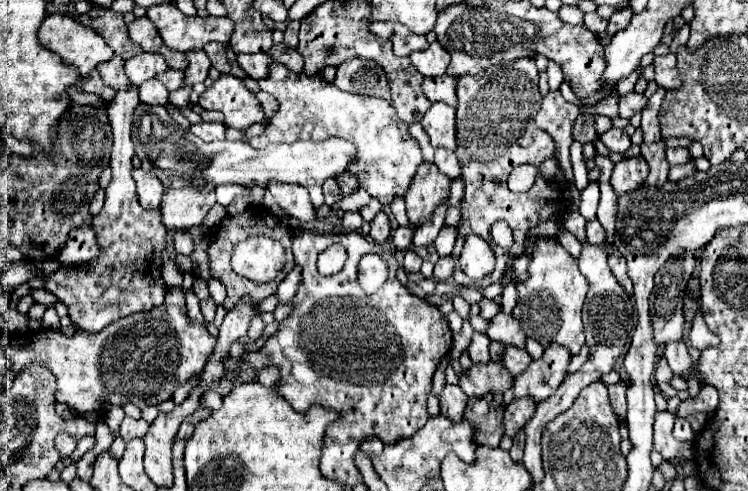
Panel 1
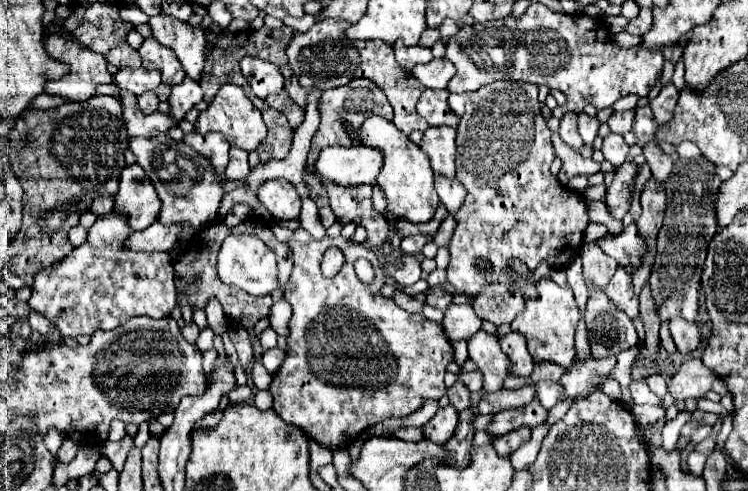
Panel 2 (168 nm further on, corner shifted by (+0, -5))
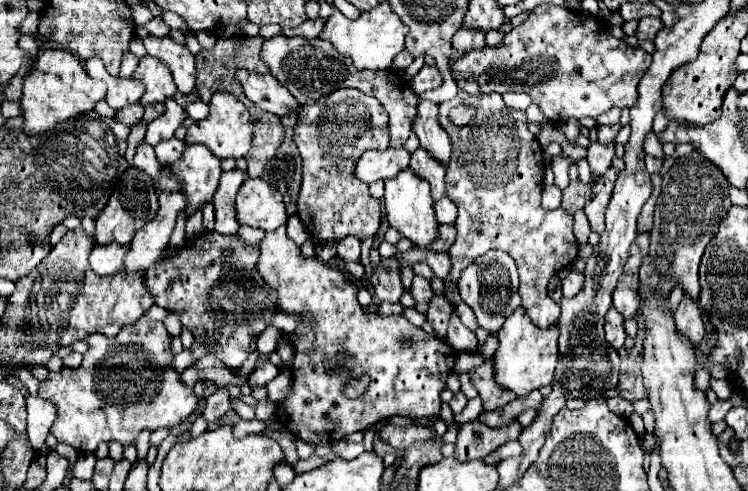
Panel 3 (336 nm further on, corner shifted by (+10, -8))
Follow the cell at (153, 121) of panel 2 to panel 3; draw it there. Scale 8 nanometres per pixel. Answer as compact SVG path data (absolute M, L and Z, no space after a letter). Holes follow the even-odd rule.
M140 142L136 146L136 154L134 154L134 166L142 172L146 172L150 178L156 178L160 174L160 166L154 154L154 148L150 148L146 142Z

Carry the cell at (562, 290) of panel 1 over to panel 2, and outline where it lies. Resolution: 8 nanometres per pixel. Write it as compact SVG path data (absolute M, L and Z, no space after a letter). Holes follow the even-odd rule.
M542 279L540 283L536 283L536 289L540 297L526 301L526 311L520 317L516 317L516 321L512 323L512 329L526 337L528 351L536 365L556 363L560 367L570 367L576 355L574 331L576 331L578 315L580 315L578 305L574 301L574 293L570 285L560 287L552 279Z

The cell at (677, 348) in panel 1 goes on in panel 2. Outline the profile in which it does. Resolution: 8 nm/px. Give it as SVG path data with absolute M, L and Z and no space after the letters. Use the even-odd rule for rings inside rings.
M674 317L670 321L670 333L672 333L672 339L674 339L678 351L684 353L684 355L696 351L700 341L702 341L700 325L692 323L692 321L686 321L682 317Z

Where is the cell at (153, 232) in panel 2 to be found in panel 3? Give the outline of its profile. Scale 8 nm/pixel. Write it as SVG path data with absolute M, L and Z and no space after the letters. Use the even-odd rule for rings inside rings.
M120 244L96 246L96 248L92 250L92 254L90 254L90 266L92 266L92 270L94 270L96 274L100 274L100 276L106 276L106 274L116 274L116 272L120 272L120 270L122 270L122 260L124 260L124 254L126 254L126 250L130 250L130 248L128 248L128 244L126 244L126 248L122 248Z

